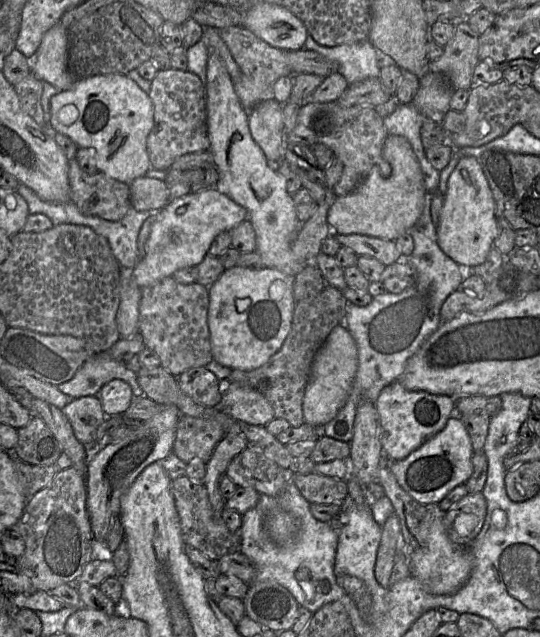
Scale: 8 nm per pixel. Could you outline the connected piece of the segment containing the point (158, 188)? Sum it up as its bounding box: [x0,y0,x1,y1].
[130,176,170,211]

